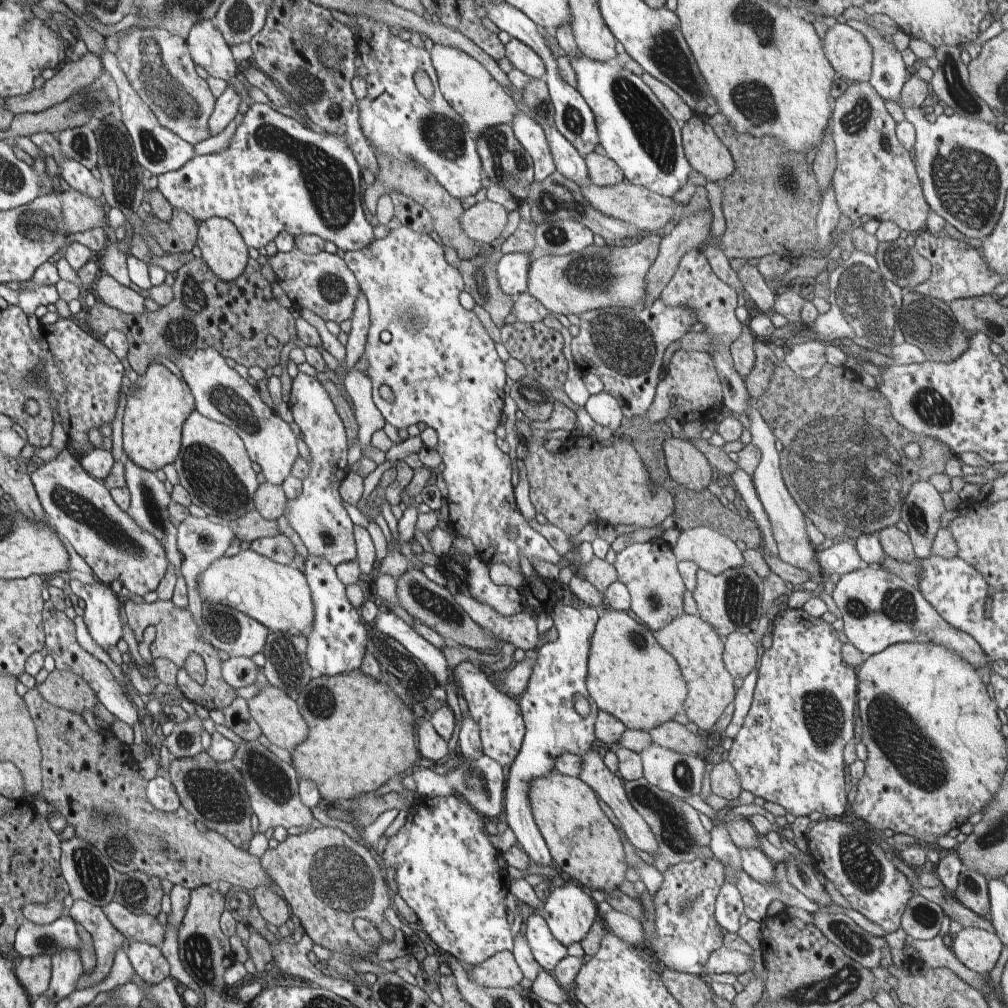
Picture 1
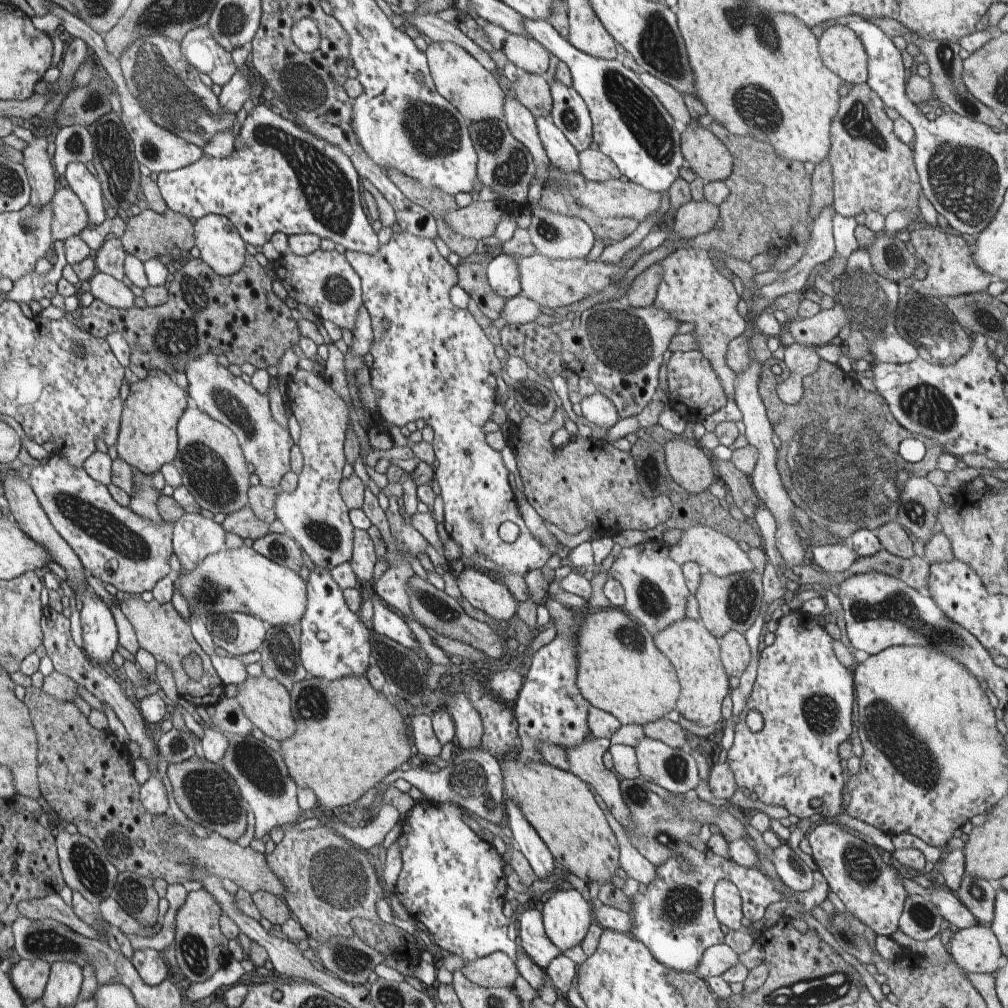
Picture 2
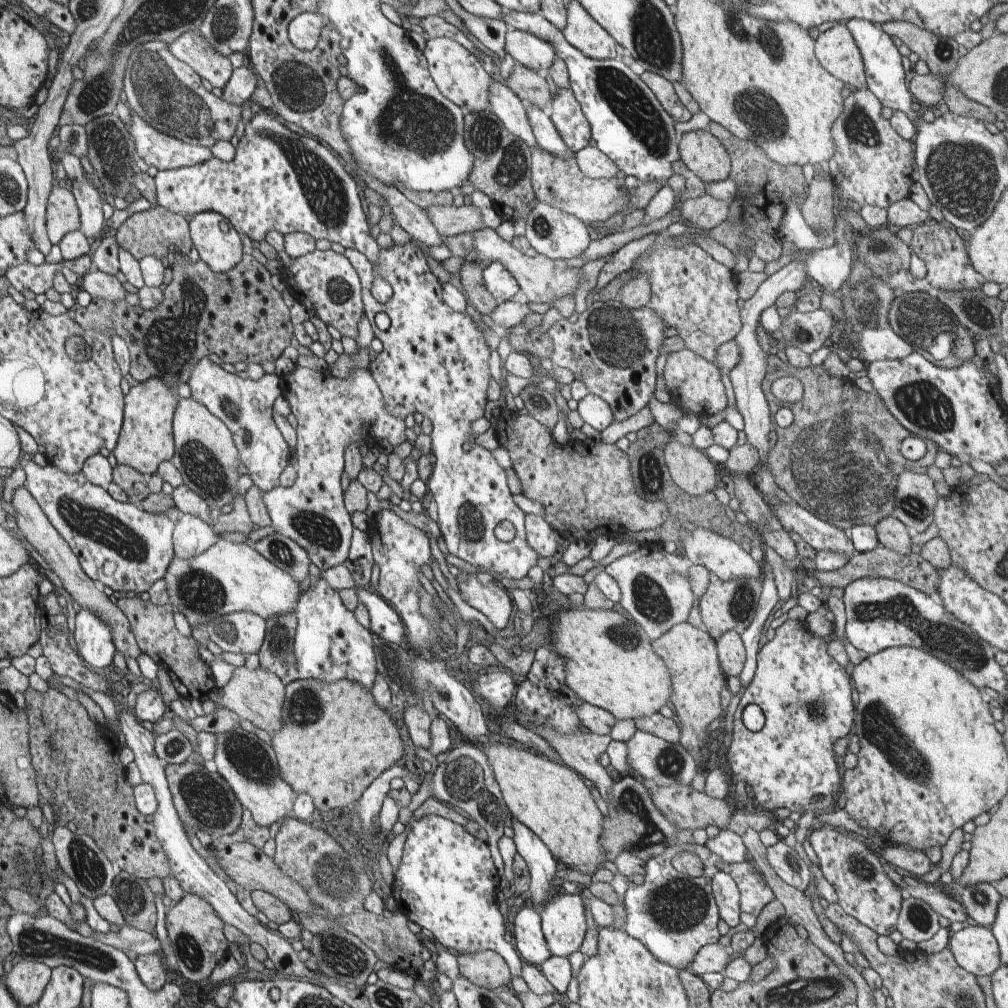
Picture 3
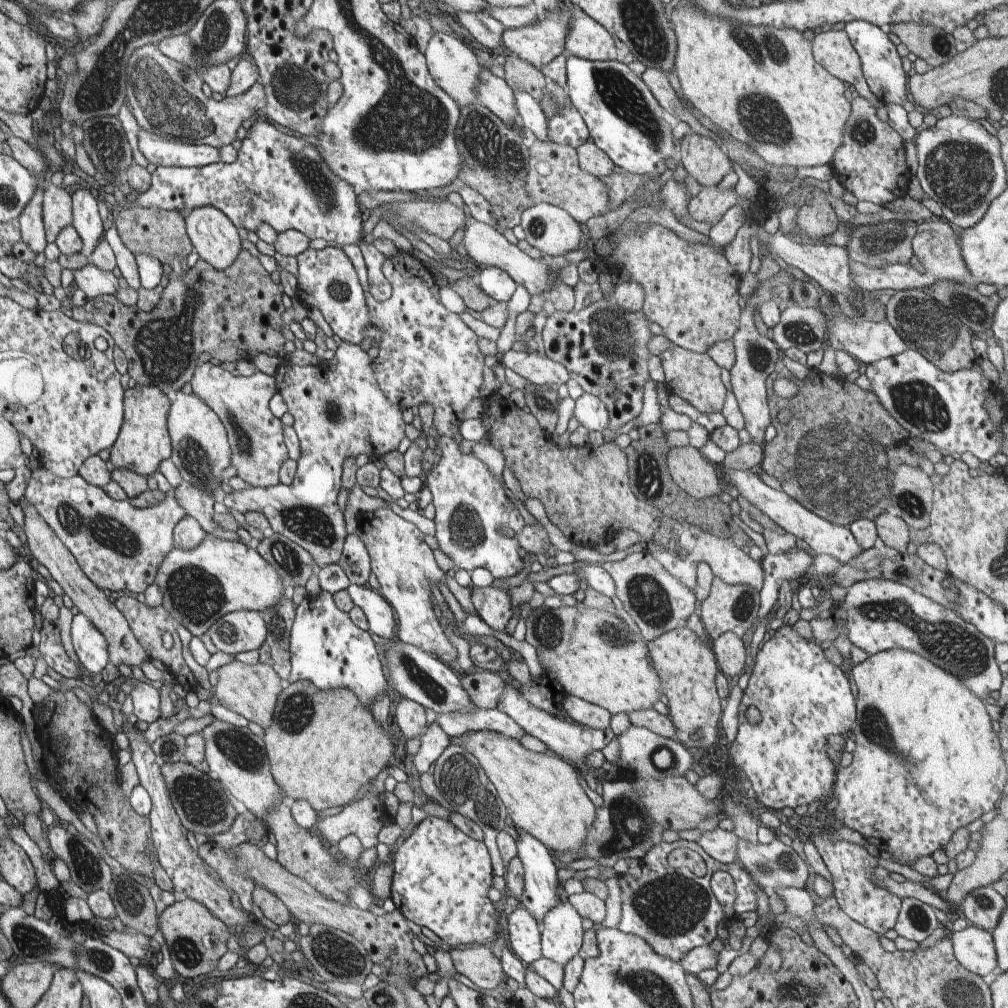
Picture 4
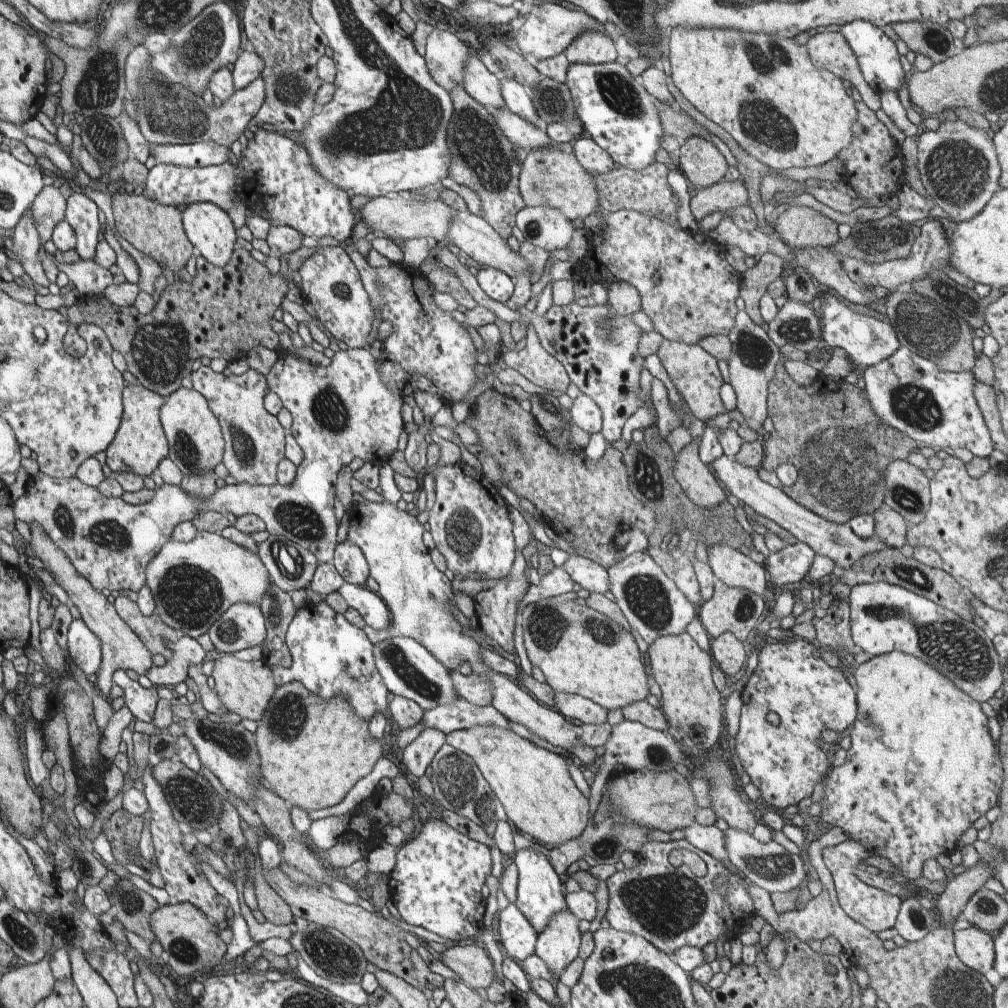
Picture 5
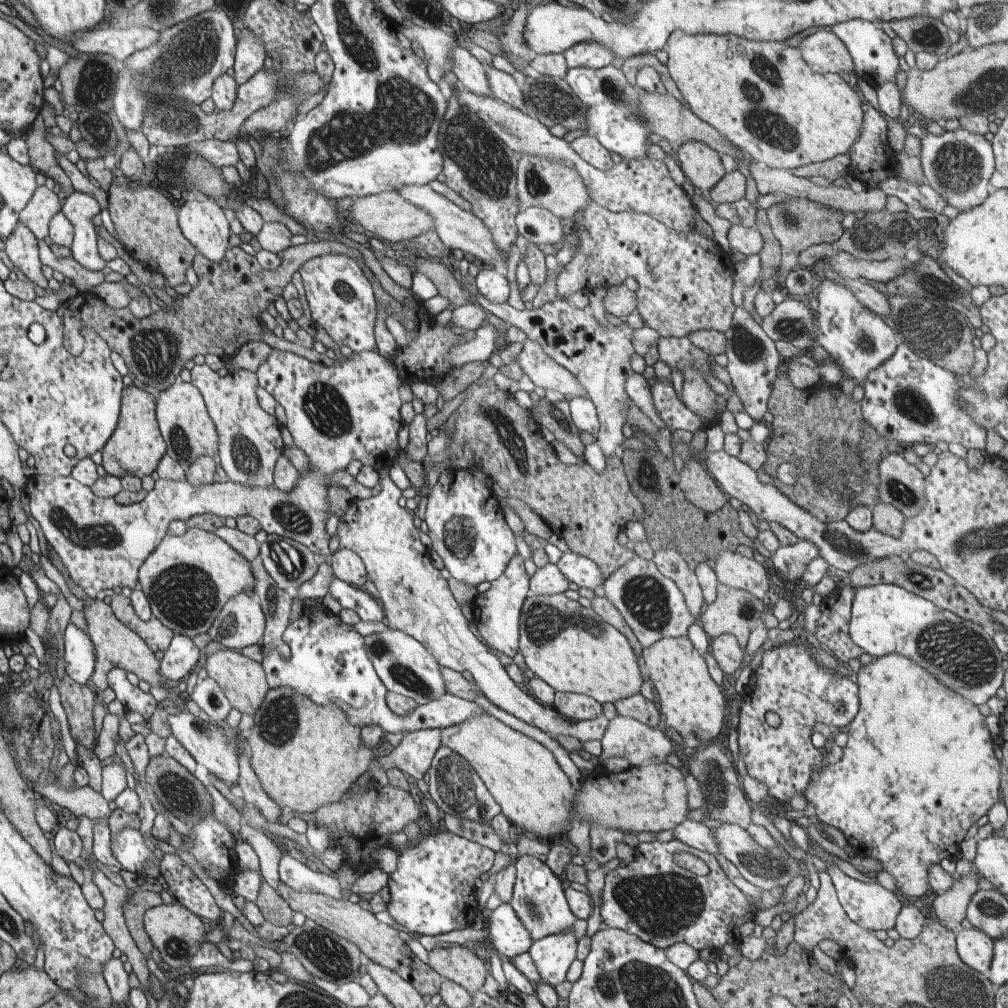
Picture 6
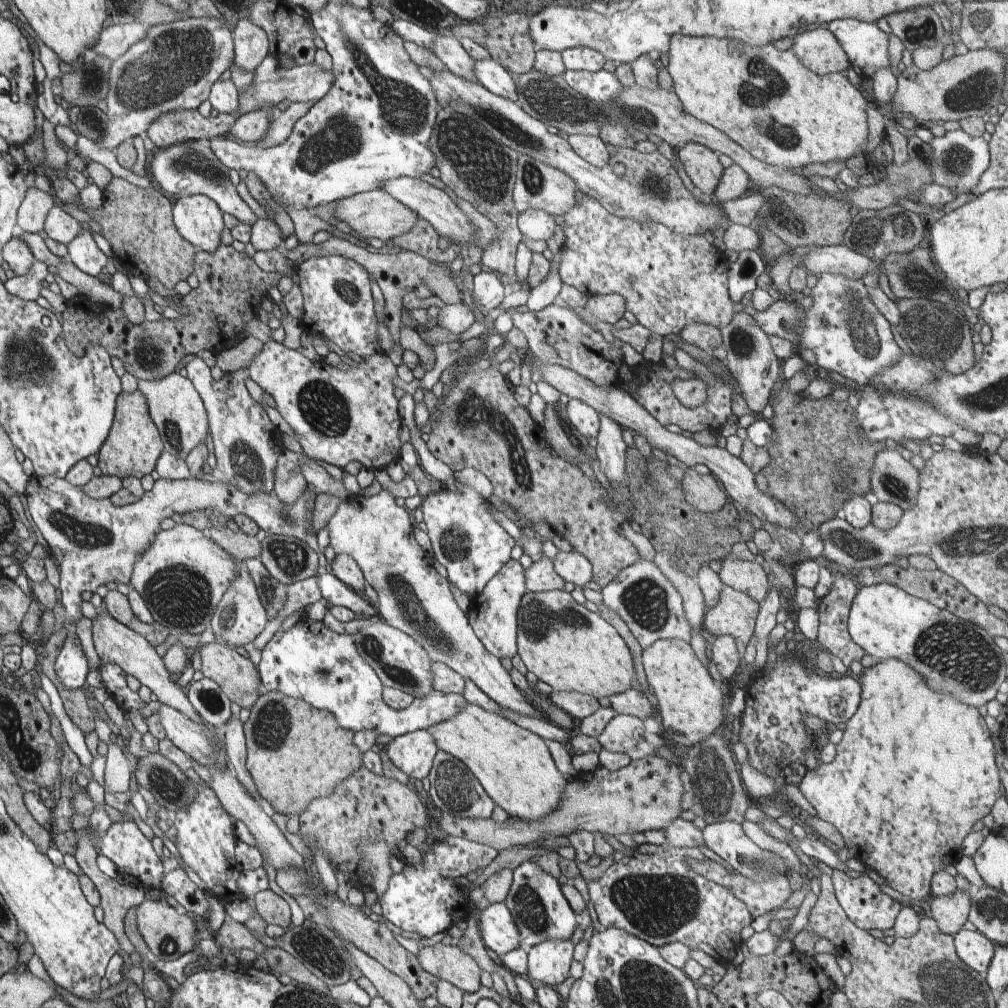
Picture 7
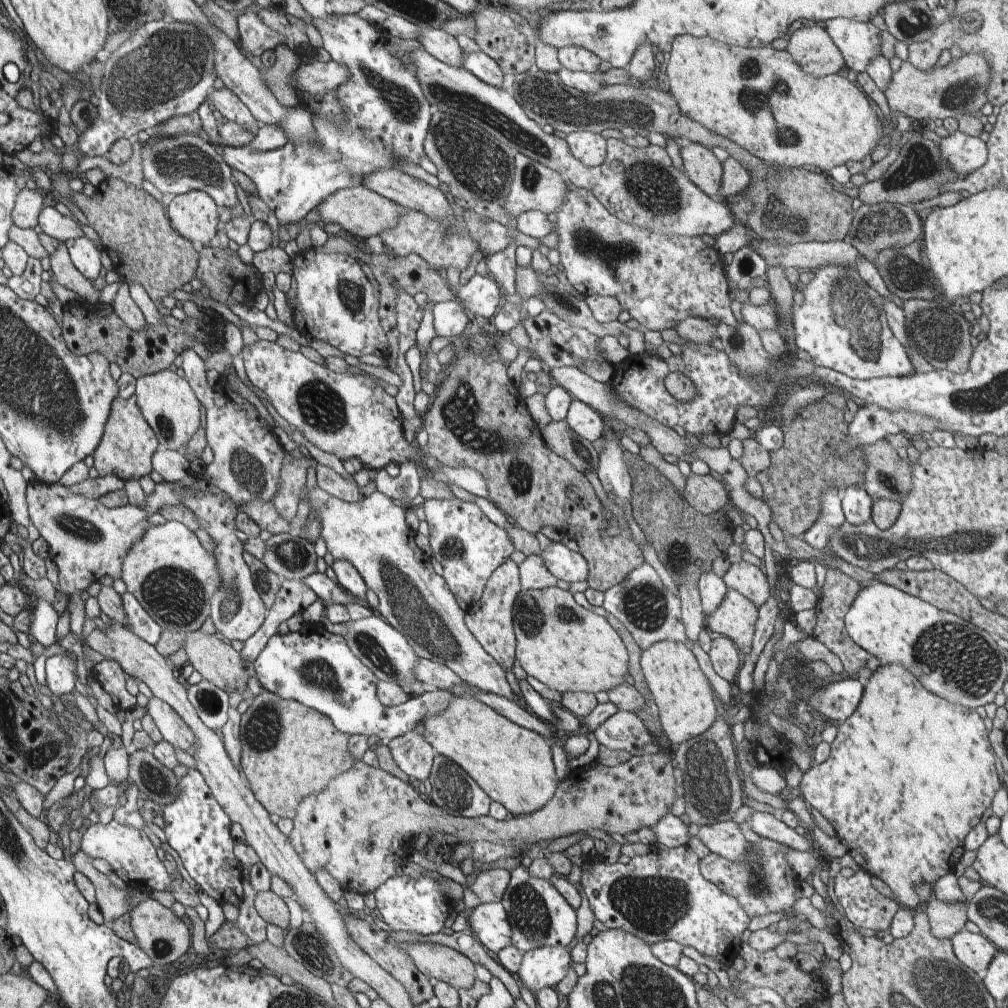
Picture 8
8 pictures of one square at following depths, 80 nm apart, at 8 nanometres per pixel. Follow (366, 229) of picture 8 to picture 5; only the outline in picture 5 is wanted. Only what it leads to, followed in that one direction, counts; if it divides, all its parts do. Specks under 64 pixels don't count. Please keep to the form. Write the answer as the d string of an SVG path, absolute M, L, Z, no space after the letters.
M399 194L396 198L390 198L389 195L382 197L373 197L360 210L356 210L368 228L375 231L377 235L387 237L390 240L395 238L416 239L426 237L430 242L444 241L448 234L448 226L452 222L452 212L444 202L439 201L436 204L428 202L418 202L406 200Z

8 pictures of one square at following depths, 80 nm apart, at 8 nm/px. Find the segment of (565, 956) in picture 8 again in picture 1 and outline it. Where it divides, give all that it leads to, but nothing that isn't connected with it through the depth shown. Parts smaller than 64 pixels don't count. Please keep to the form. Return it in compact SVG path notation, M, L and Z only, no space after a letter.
M568 878L563 886L550 891L542 914L552 934L564 946L580 943L598 915L601 913L591 894Z

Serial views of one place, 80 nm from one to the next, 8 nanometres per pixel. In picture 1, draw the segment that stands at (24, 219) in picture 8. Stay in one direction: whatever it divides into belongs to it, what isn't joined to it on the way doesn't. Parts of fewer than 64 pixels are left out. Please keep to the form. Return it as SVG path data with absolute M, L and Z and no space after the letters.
M74 189L60 192L65 228L69 234L92 230L106 224L107 204L103 196L94 198Z

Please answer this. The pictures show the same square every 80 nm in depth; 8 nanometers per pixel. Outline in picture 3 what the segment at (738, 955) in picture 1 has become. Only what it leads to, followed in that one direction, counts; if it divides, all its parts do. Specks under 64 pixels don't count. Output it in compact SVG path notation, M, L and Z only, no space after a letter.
M712 943L700 948L694 960L686 968L700 978L706 973L722 973L730 962L732 950L719 943Z

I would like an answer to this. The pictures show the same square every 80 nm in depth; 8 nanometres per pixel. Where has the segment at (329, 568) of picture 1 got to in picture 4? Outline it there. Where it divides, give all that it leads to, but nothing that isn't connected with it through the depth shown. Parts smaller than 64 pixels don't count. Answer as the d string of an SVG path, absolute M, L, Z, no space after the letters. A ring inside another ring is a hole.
M323 592L318 596L308 596L296 606L296 614L289 639L289 650L293 665L288 674L287 684L308 680L318 690L330 692L334 688L348 688L356 694L360 704L371 708L376 698L384 696L389 690L384 677L378 650L368 631L361 630L351 616L338 610L332 594ZM322 606L326 614L318 616L314 610Z

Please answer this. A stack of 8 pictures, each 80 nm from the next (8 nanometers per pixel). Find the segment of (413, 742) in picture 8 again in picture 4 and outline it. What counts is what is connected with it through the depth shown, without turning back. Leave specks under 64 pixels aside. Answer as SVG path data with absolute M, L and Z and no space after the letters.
M434 722L427 726L425 734L422 734L421 744L417 752L408 756L407 763L415 772L426 773L430 766L442 755L442 752L451 745L451 738Z

